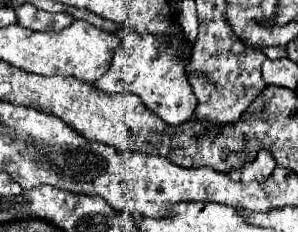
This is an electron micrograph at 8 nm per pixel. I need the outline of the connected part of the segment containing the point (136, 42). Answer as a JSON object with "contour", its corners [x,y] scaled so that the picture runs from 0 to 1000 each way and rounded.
{"contour":[[[440,116],[399,125],[393,159],[406,168],[406,194],[379,237],[372,297],[332,332],[312,375],[346,401],[453,401],[520,496],[534,496],[567,539],[634,522],[661,427],[628,349],[614,272],[587,237],[587,203],[574,185],[540,185],[560,168],[534,168],[500,142],[460,142]]]}

